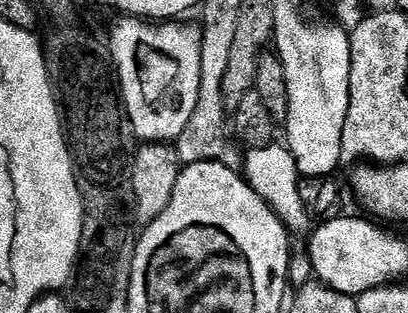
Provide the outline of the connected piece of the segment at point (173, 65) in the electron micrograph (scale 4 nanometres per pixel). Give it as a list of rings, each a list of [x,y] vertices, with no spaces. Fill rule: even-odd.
[[[124,16],[119,20],[121,22],[112,30],[110,53],[112,61],[116,63],[120,92],[124,95],[124,106],[128,110],[130,124],[141,143],[175,143],[176,139],[182,136],[182,128],[186,128],[186,123],[198,104],[198,88],[202,84],[201,27],[187,26],[184,20],[164,20],[159,24],[131,16]]]

